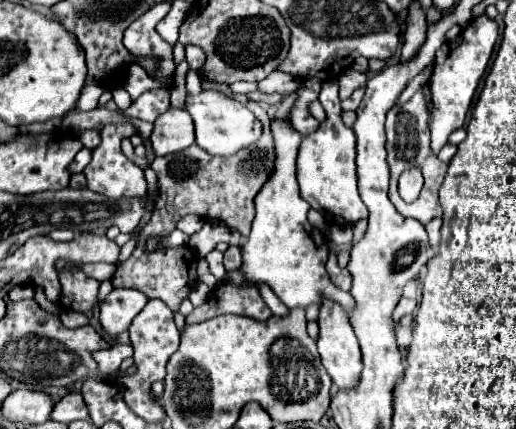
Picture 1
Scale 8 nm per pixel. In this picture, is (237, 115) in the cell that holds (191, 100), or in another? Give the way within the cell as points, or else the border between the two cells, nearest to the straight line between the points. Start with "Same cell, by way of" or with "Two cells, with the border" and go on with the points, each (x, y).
Same cell, by way of (208, 99)

